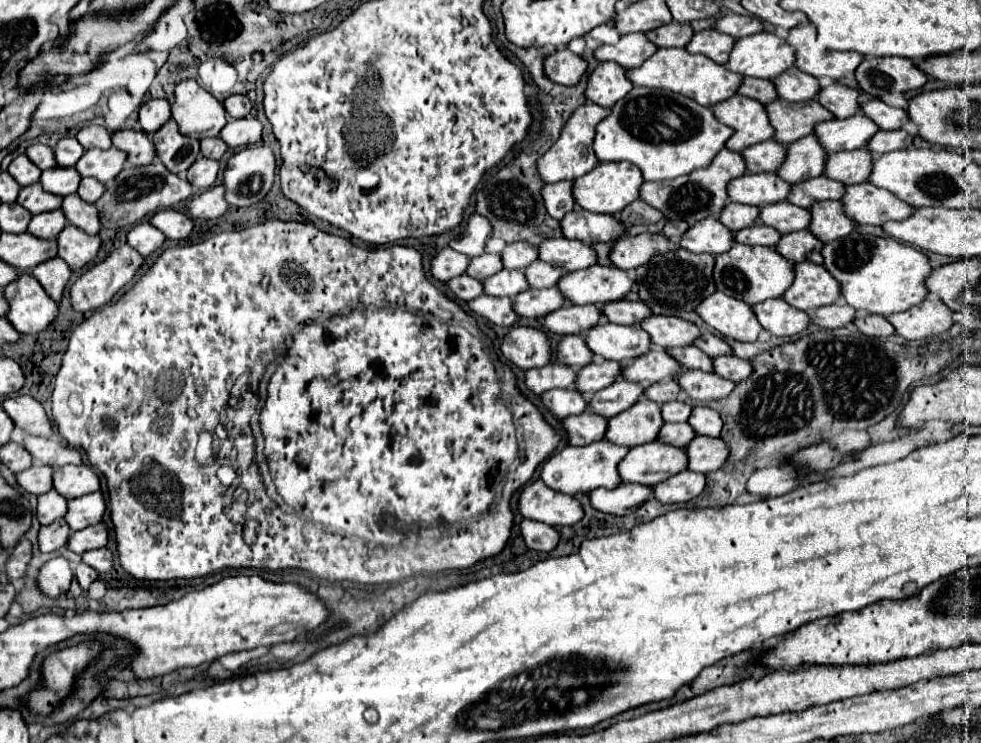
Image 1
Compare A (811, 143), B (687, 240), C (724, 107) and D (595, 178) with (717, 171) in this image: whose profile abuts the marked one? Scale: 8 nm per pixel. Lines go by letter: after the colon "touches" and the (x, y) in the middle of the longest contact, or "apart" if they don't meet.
A: apart
B: touches (703, 218)
C: touches (732, 150)
D: touches (639, 189)

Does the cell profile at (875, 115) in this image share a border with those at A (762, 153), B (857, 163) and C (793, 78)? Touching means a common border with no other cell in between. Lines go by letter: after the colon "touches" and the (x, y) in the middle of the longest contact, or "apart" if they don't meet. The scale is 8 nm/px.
A: apart
B: apart
C: apart

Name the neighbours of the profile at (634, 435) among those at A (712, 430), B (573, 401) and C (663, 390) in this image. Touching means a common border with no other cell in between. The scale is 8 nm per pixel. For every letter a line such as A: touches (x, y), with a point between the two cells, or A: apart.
A: apart
B: apart
C: touches (651, 400)

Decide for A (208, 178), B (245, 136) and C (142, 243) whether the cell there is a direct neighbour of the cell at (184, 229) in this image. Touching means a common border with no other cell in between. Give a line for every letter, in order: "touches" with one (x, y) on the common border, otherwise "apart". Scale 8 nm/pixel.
A: apart
B: apart
C: touches (156, 228)

